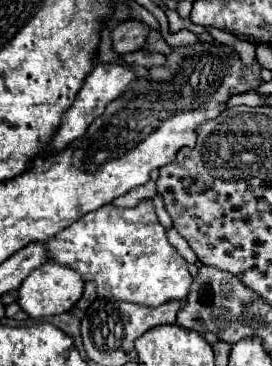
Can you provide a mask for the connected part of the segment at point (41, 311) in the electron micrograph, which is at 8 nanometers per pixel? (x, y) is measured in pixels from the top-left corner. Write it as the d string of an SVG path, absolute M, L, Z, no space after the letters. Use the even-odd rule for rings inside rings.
M47 262L41 268L37 268L35 272L31 272L31 276L27 276L27 280L21 284L19 304L33 318L55 316L55 314L69 312L75 306L75 302L81 298L83 288L85 288L85 282L83 282L83 278L79 278L77 270L71 270L65 264Z

